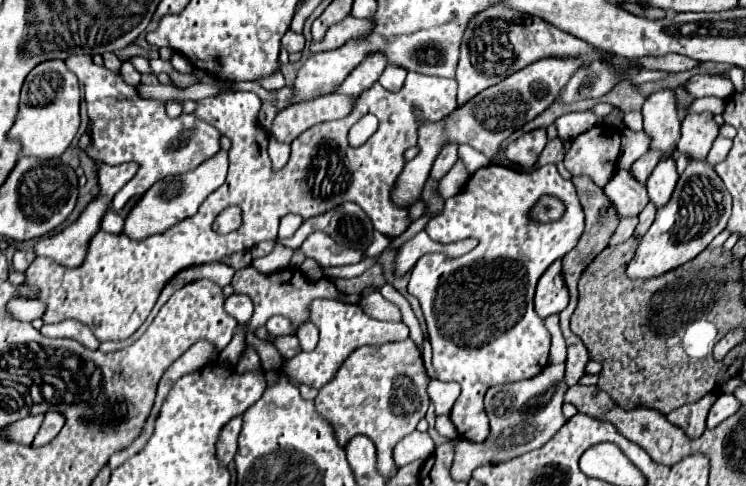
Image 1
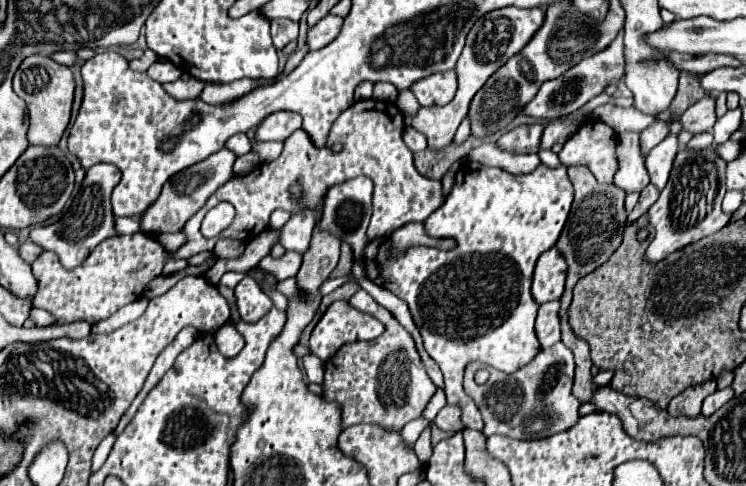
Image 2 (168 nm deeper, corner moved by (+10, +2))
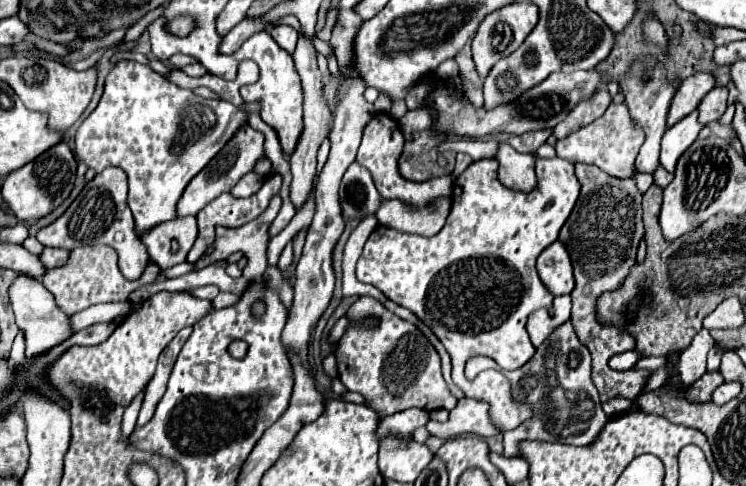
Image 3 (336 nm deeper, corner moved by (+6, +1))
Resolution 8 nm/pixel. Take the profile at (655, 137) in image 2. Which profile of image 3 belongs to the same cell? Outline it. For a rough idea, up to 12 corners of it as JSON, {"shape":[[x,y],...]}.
{"shape":[[712,73],[684,79],[672,99],[668,127],[700,105],[716,87]]}

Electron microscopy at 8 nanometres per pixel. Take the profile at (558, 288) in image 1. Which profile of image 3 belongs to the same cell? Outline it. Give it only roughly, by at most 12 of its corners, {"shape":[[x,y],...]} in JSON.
{"shape":[[556,241],[538,257],[538,275],[554,295],[574,289],[572,261]]}

